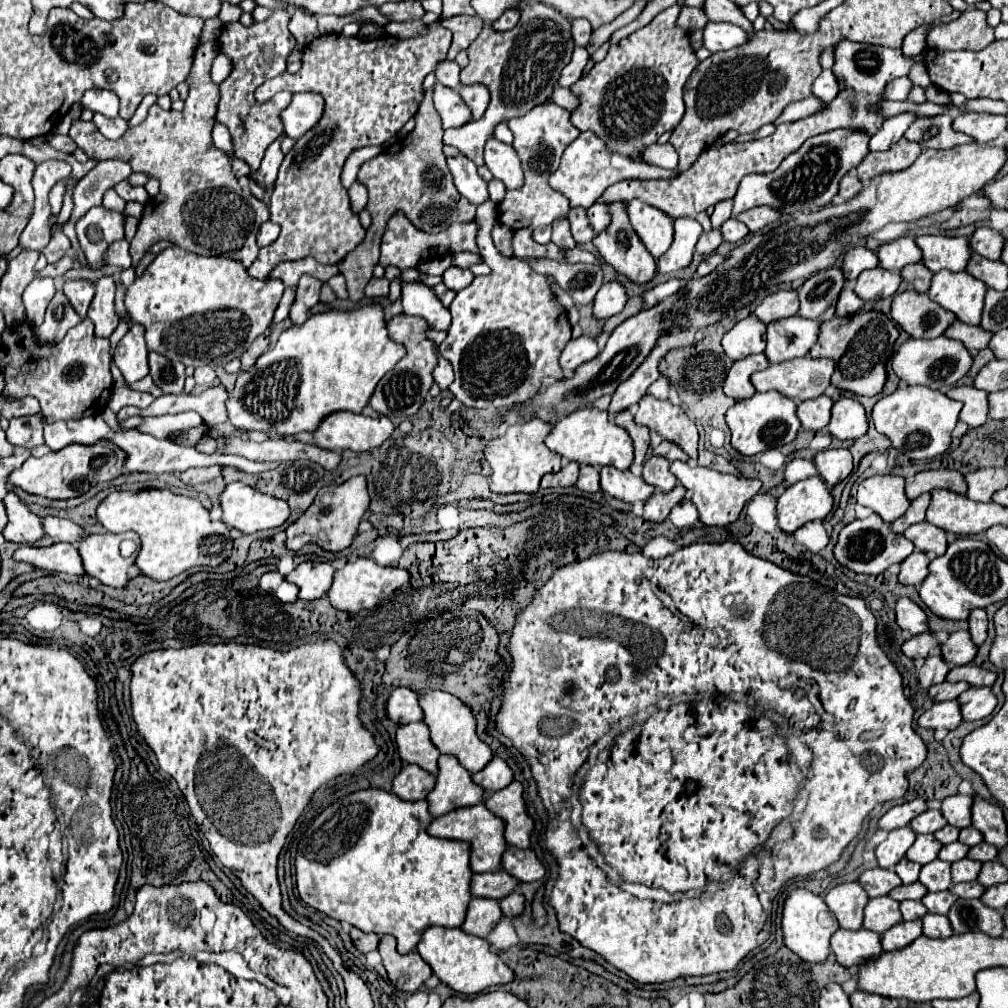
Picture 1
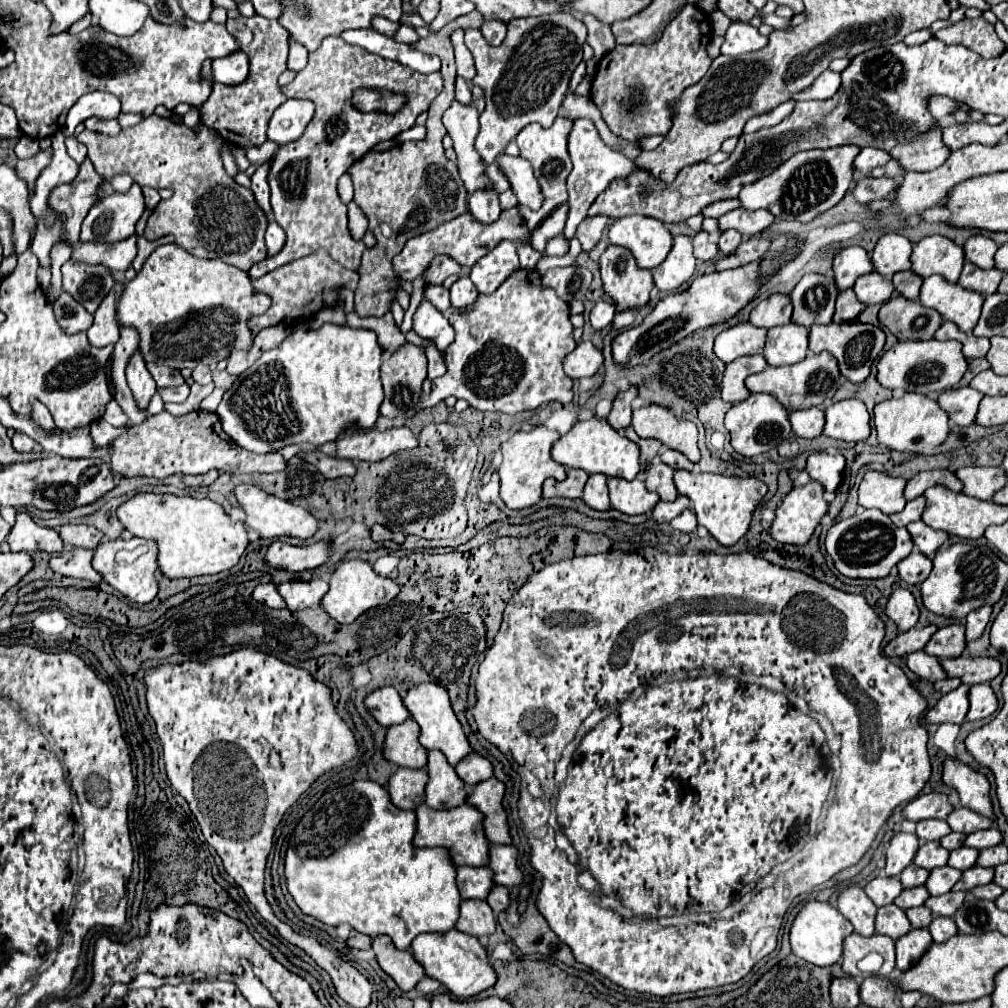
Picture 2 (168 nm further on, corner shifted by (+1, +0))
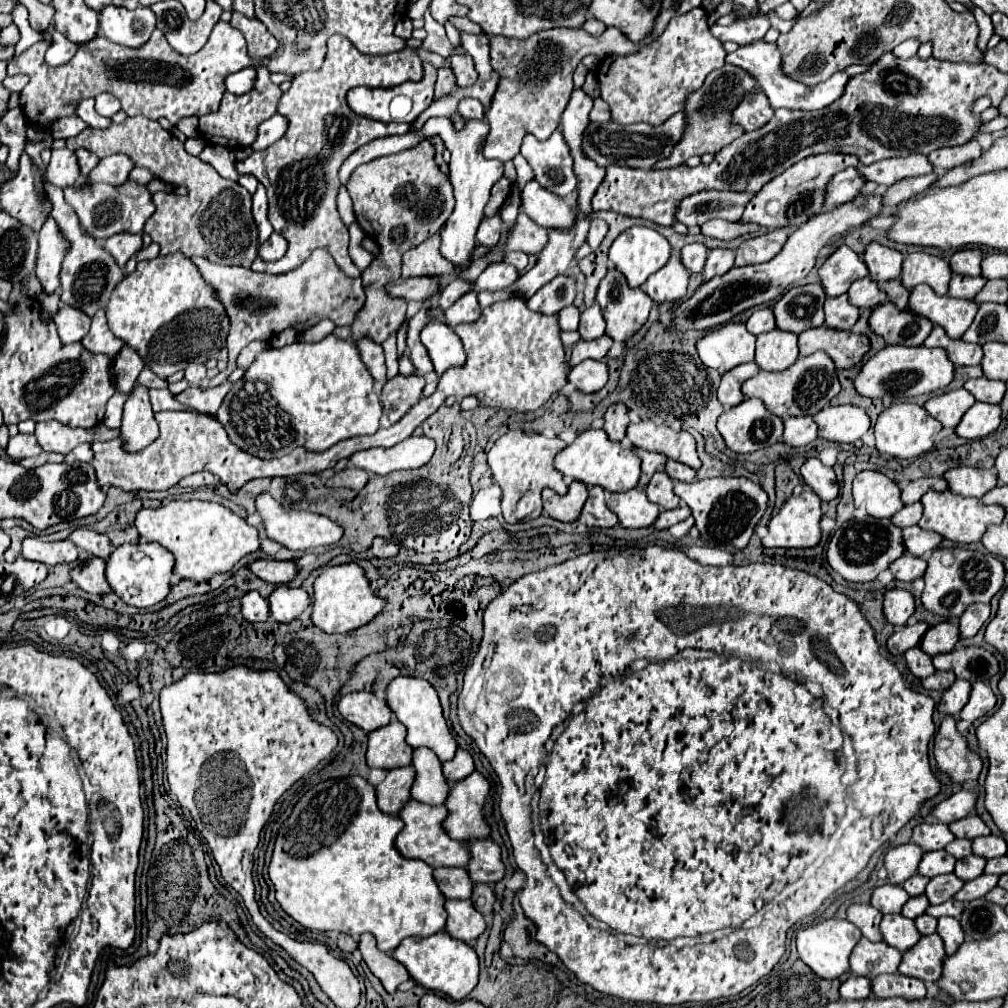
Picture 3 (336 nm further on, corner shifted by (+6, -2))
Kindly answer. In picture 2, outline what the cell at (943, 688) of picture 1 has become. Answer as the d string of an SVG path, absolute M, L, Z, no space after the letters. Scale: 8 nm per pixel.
M947 677L947 679L943 679L943 681L937 681L937 683L935 683L935 691L939 691L941 695L945 695L945 693L955 691L959 685L961 685L961 681L959 681L957 677Z

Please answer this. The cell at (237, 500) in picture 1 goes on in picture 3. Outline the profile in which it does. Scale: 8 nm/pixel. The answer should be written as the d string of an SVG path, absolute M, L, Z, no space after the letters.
M262 493L262 495L256 497L256 509L262 515L266 535L270 539L274 539L276 543L288 547L288 549L306 551L306 549L314 549L314 547L322 547L322 545L334 545L344 535L342 525L338 525L330 517L310 513L310 511L298 511L298 509L292 509L292 507L284 507L278 501L274 501L268 493Z

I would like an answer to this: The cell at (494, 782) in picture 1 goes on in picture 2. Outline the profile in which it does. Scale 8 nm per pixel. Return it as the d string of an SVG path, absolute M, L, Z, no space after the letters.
M471 753L467 759L463 759L457 767L455 767L457 775L471 787L475 787L481 781L487 781L493 777L493 765L489 759L485 759L479 753Z

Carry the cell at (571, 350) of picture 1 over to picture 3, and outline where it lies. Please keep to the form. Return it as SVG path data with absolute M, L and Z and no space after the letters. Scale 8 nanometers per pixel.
M586 359L586 361L582 361L582 363L578 363L576 367L570 369L568 381L572 385L576 385L576 389L582 391L582 393L586 393L586 395L596 393L608 381L608 367L606 367L604 361Z

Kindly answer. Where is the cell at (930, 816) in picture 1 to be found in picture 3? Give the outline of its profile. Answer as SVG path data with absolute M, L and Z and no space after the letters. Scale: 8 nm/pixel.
M920 823L914 827L912 843L920 845L922 851L938 851L944 849L956 837L944 823Z

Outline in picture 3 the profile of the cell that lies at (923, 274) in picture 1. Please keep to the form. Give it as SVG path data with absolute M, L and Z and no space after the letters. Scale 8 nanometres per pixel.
M892 279L892 281L886 281L886 283L880 283L880 289L888 295L890 303L894 303L898 309L906 309L910 291L900 283L900 279Z

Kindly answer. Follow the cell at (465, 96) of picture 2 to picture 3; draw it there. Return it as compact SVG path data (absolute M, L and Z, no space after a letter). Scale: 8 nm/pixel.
M462 99L460 105L458 105L458 113L466 119L484 119L484 105L476 99Z

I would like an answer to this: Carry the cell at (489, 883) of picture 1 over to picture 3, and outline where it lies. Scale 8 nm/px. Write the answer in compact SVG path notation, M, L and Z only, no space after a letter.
M438 867L434 881L446 899L470 899L472 895L472 881L462 867Z

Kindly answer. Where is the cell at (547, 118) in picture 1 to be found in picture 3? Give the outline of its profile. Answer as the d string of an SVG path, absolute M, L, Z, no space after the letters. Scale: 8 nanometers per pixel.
M556 129L546 141L538 141L534 135L526 135L520 153L534 169L536 181L548 191L566 197L576 189L578 179L574 177L572 153L560 129Z

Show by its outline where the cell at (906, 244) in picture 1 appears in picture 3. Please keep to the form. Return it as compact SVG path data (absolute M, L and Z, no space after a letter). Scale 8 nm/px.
M870 243L864 253L864 263L870 271L870 277L876 283L898 279L900 269L902 269L902 259L904 259L904 255L900 251L878 245L878 243Z

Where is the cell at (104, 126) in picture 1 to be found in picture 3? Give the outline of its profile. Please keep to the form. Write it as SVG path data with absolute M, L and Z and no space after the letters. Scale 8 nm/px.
M82 99L76 107L76 115L94 129L106 129L110 125L108 117L102 117L94 111L94 99Z

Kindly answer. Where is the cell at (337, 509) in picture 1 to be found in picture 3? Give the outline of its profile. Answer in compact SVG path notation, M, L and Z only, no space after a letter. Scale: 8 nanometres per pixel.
M258 559L250 565L250 571L260 577L262 581L284 585L296 577L296 565L294 561L276 561L276 559Z

